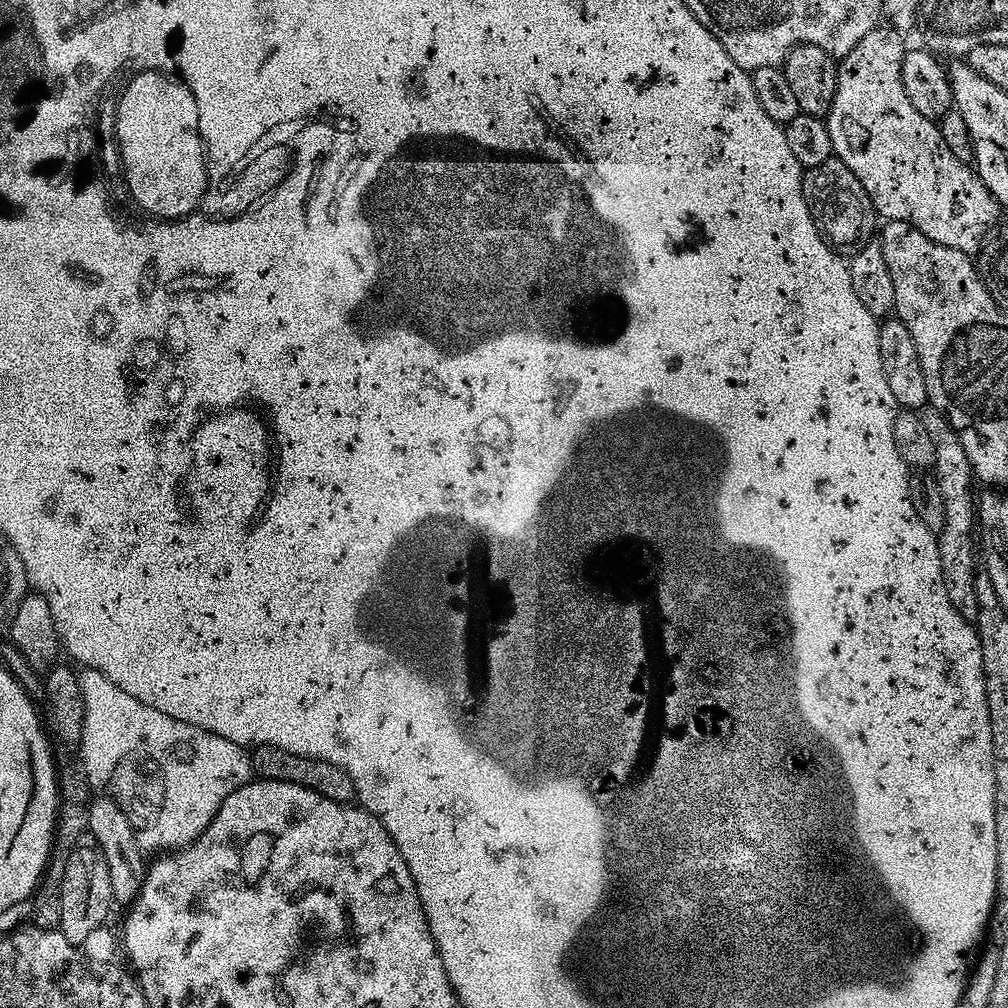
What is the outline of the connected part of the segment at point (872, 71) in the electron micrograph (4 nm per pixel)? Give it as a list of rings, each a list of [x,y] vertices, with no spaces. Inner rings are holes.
[[[877,26],[839,61],[834,102],[826,117],[832,150],[835,159],[850,166],[854,178],[866,186],[866,194],[870,194],[870,202],[874,202],[877,217],[885,221],[905,220],[910,226],[922,230],[926,238],[942,242],[942,246],[975,254],[980,251],[990,229],[1001,219],[1002,209],[975,171],[950,154],[950,146],[942,142],[937,121],[918,114],[910,98],[906,98],[900,73],[906,51],[904,40],[905,37],[895,28]]]

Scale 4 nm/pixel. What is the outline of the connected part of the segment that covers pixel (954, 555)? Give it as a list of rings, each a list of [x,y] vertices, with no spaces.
[[[931,406],[925,407],[922,415],[926,430],[930,430],[930,442],[934,442],[934,476],[945,500],[945,522],[936,541],[942,558],[942,578],[946,582],[946,594],[950,594],[950,602],[954,602],[958,614],[972,622],[978,614],[978,594],[974,586],[978,571],[978,508],[974,503],[974,492],[972,496],[972,467],[966,450],[962,450],[962,442],[958,442],[956,431],[948,425],[948,419]]]

